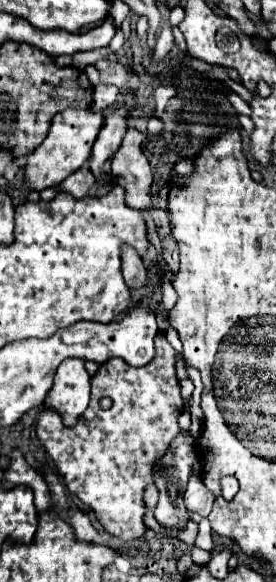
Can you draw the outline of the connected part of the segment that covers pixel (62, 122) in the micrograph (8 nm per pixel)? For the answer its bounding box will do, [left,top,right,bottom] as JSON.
[25,109,105,191]

